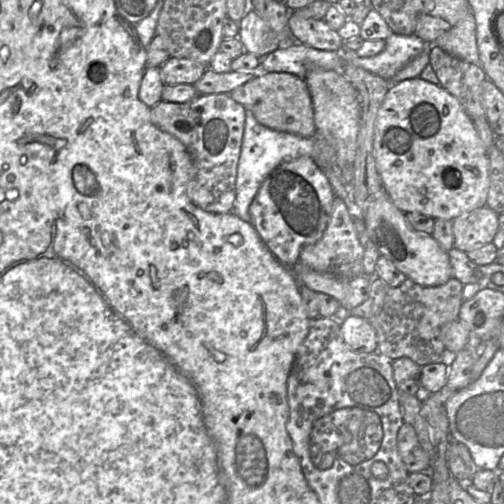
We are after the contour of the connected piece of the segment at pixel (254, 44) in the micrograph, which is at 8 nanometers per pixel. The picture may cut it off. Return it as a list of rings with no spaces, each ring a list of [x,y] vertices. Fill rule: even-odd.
[[[249,8],[239,21],[238,38],[246,52],[264,58],[285,43],[290,43],[290,35],[283,38],[275,34],[255,10]]]

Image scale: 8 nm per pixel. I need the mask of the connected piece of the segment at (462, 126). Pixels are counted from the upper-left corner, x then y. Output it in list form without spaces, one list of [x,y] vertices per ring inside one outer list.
[[[417,78],[392,83],[378,109],[373,156],[385,192],[402,212],[418,212],[433,219],[455,218],[487,205],[489,158],[472,119],[459,101],[440,85]]]

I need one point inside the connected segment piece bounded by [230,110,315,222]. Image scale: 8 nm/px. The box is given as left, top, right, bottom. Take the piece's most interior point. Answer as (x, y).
(262, 150)

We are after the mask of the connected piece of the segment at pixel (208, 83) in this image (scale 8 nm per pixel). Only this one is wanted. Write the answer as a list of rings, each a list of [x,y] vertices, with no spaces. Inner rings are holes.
[[[207,68],[203,76],[193,84],[199,94],[229,94],[235,88],[256,76],[256,71],[229,71],[217,73]]]

